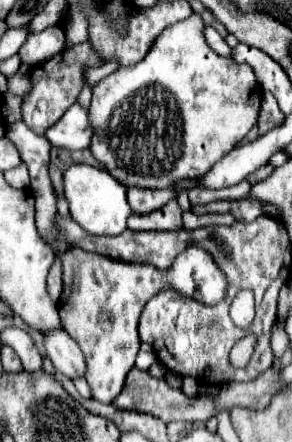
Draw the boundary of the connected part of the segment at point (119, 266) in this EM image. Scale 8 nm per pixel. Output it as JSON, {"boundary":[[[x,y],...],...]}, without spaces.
{"boundary":[[[70,246],[64,252],[54,250],[54,254],[62,262],[62,296],[58,304],[62,328],[78,342],[86,358],[86,380],[92,398],[106,404],[122,390],[124,378],[134,366],[140,348],[138,320],[148,298],[162,290],[176,290],[182,296],[214,306],[224,300],[228,290],[222,268],[212,254],[198,246],[188,246],[166,270],[142,262],[120,262],[96,252],[80,250],[78,246]]]}

